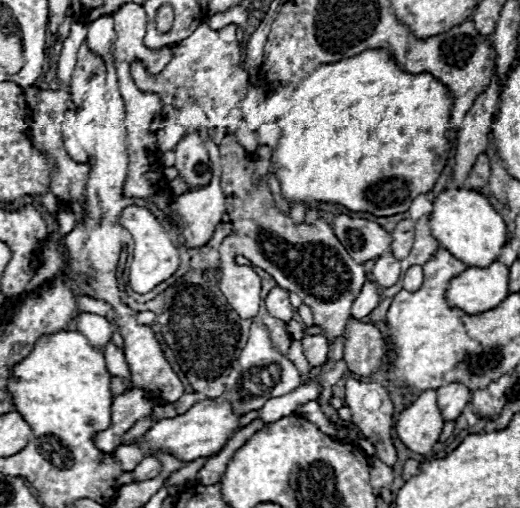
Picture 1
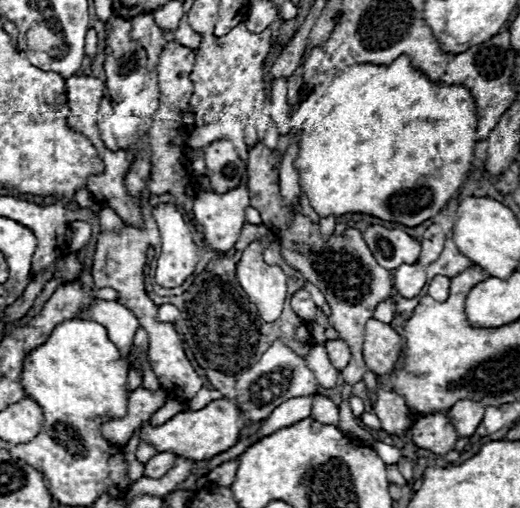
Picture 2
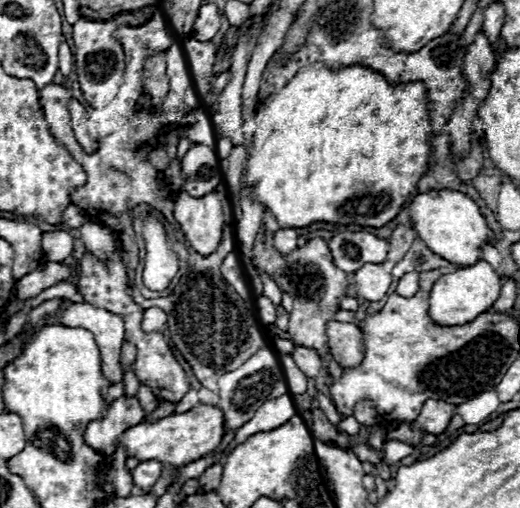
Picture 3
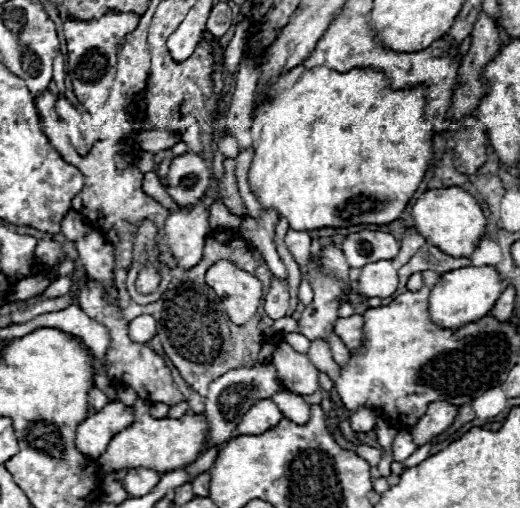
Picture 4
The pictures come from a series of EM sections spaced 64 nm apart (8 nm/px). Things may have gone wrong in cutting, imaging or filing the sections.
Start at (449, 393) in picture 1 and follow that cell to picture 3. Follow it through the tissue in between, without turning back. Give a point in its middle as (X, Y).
(436, 416)

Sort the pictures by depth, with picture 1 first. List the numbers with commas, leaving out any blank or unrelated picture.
1, 2, 3, 4

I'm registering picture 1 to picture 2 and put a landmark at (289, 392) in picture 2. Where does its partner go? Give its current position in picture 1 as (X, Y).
(269, 392)

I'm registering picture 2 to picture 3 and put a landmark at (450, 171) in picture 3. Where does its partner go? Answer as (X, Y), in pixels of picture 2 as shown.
(487, 179)

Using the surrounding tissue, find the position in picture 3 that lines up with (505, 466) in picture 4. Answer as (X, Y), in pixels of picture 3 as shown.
(497, 469)

